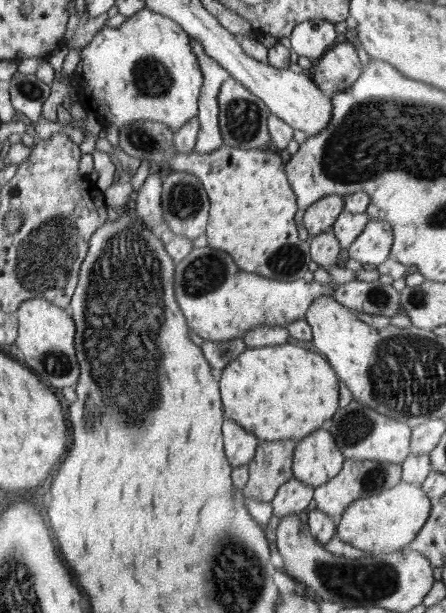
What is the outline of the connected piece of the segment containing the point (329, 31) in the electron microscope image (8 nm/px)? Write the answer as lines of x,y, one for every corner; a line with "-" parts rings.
308,20
298,24
290,36
292,50
316,62
336,42
342,40
335,26
326,20

